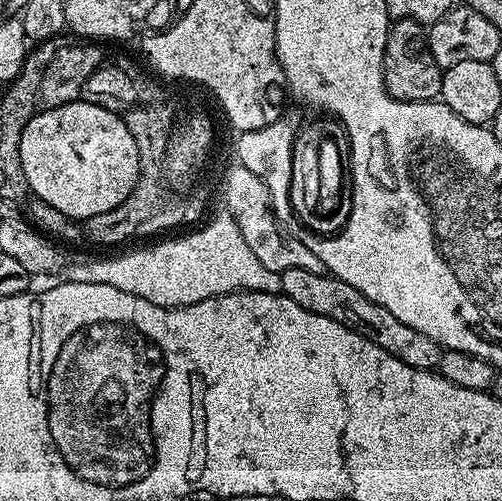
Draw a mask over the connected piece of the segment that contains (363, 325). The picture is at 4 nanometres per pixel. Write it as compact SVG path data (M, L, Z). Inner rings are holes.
M291 267L281 273L281 296L291 299L291 303L299 303L306 311L315 311L315 315L327 315L327 319L335 319L335 323L343 323L343 327L351 327L359 335L371 339L371 343L379 343L383 351L395 355L407 367L416 369L436 370L441 362L443 352L441 346L435 343L435 339L427 339L423 331L415 331L415 327L407 327L387 307L379 307L363 291L355 291L351 283L343 283L343 279L334 277L328 272L323 275L315 275L315 271L303 271L303 267Z

